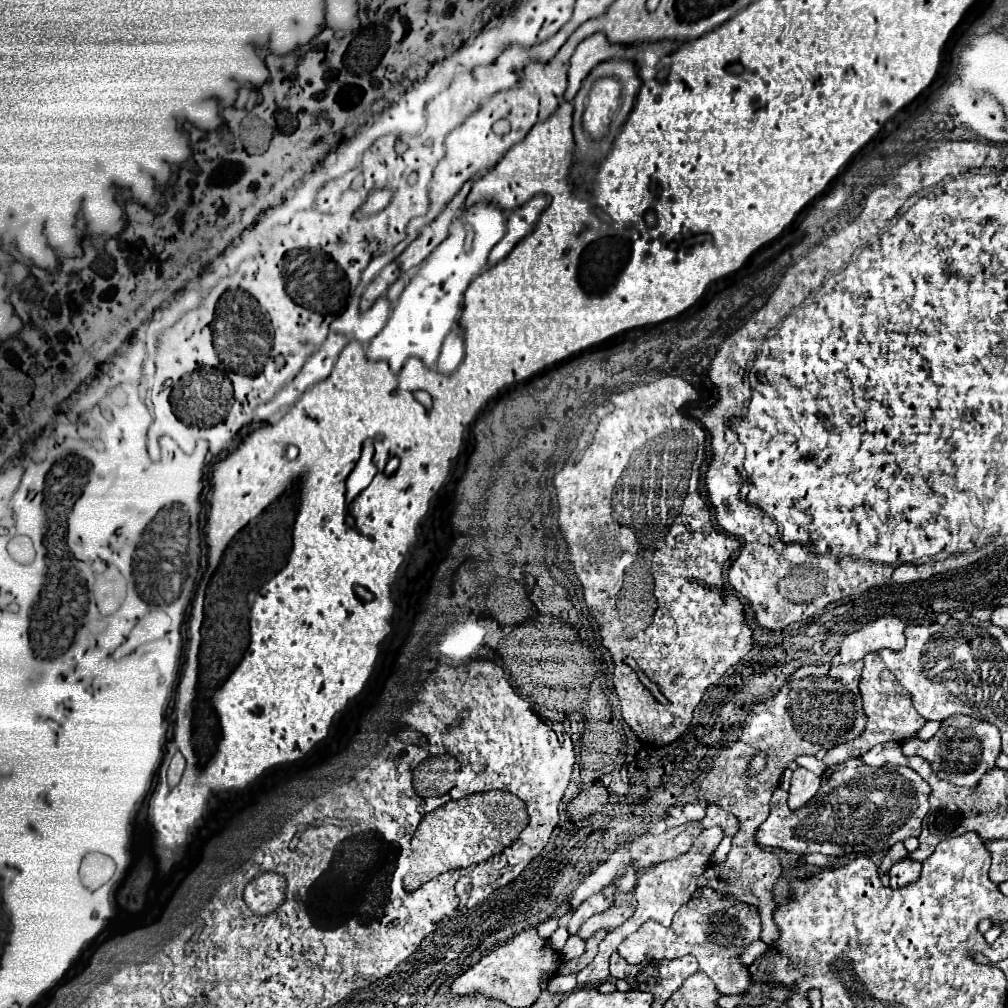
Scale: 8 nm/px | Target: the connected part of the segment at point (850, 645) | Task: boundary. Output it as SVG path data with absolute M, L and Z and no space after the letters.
M880 616L866 626L846 626L840 644L840 658L844 664L862 660L868 652L882 648L902 650L906 643L906 624L898 616Z

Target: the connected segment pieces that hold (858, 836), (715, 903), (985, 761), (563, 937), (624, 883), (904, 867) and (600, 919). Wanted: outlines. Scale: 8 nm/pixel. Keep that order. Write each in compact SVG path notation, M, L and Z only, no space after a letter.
M850 758L844 764L832 764L822 776L822 786L814 798L798 808L790 810L786 806L788 792L776 788L770 798L770 816L760 826L756 840L762 846L782 848L794 854L826 854L826 856L848 856L848 854L878 854L888 852L896 842L904 842L910 836L920 836L922 818L928 812L928 794L930 784L922 780L912 768L884 764L880 768L866 766L860 758Z
M696 890L696 894L692 894L692 898L674 914L668 928L658 922L646 922L618 946L618 954L630 964L692 954L698 958L700 972L714 980L720 994L740 994L748 986L750 976L748 966L740 964L738 956L746 944L760 938L760 930L762 924L756 908L744 906L742 902L726 898L714 890Z
M950 716L942 722L936 736L930 740L906 740L902 750L906 756L926 758L936 774L964 774L964 786L974 786L994 768L994 760L1000 754L1000 730L994 724L972 716Z
M560 926L554 934L552 934L552 938L550 938L550 946L554 948L554 950L560 950L564 944L566 944L566 940L568 940L568 930L566 930L566 926Z
M628 868L626 872L624 872L624 876L620 876L618 880L614 880L614 892L632 892L632 888L634 888L634 884L636 884L636 870L634 868Z
M910 858L900 860L890 870L890 886L900 888L900 886L908 886L908 884L916 882L920 878L920 870L922 870L920 862L914 862Z
M612 906L600 914L594 914L588 922L584 922L580 926L580 930L576 932L582 940L588 940L594 932L598 930L606 930L612 932L614 928L618 928L620 924L624 924L635 912L634 906Z

